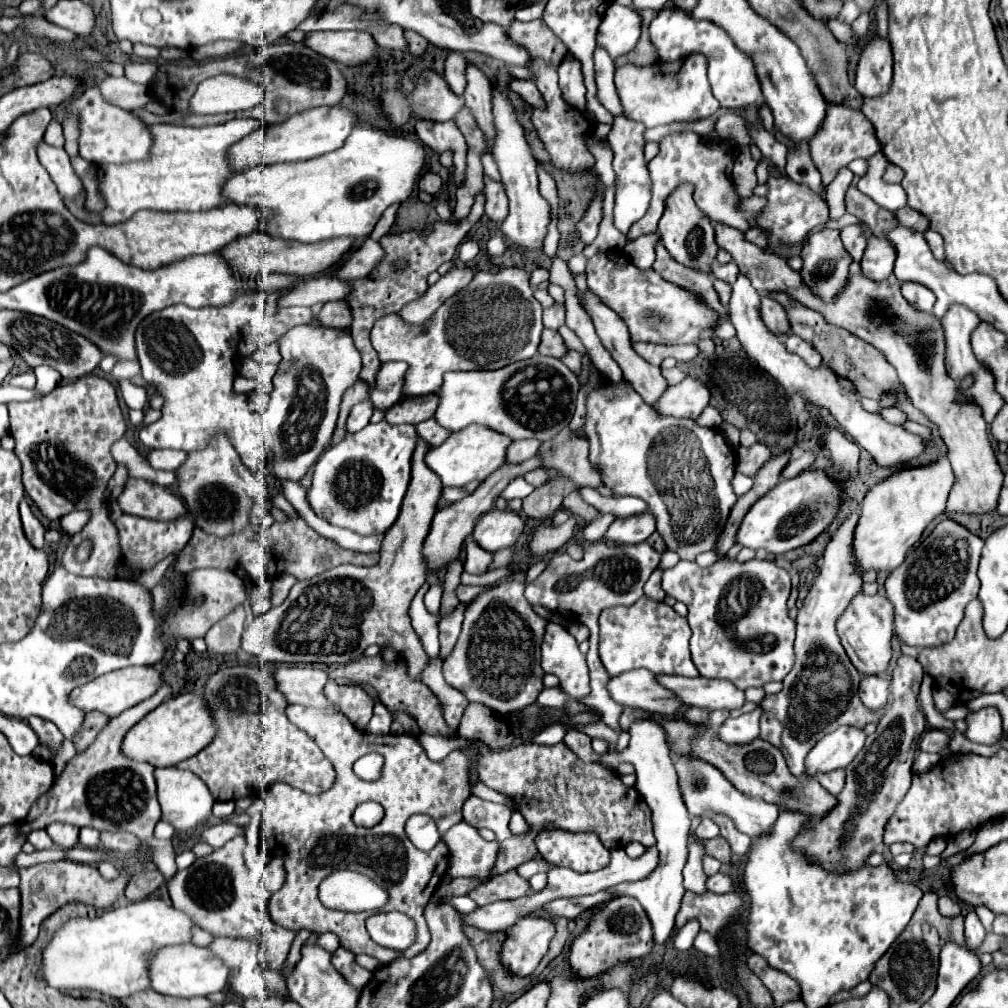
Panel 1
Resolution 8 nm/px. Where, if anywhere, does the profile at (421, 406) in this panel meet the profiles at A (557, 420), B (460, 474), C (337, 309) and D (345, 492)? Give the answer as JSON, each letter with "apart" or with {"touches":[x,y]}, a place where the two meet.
{"A":{"touches":[438,404]},"B":"apart","C":"apart","D":{"touches":[397,423]}}

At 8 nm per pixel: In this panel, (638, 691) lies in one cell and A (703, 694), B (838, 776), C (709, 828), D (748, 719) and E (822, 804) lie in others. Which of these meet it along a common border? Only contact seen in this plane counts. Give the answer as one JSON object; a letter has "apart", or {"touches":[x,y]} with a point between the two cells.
{"A":{"touches":[671,690]},"B":"apart","C":"apart","D":"apart","E":{"touches":[651,711]}}

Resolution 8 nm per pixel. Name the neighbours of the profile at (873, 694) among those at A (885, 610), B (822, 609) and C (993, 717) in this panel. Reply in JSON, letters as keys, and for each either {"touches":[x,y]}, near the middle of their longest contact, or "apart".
{"A":{"touches":[873,674]},"B":{"touches":[862,701]},"C":"apart"}

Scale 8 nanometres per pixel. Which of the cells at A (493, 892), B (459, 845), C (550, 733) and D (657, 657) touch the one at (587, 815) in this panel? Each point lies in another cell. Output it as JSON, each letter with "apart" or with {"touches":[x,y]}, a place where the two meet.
{"A":{"touches":[505,871]},"B":{"touches":[497,858]},"C":{"touches":[546,745]},"D":"apart"}

